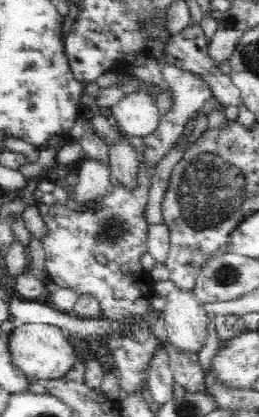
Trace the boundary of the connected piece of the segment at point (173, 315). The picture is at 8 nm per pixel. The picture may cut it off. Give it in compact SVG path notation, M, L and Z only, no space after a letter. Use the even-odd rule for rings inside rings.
M175 287L166 297L163 310L167 341L181 351L198 353L207 338L209 322L204 302L197 299L193 290Z

